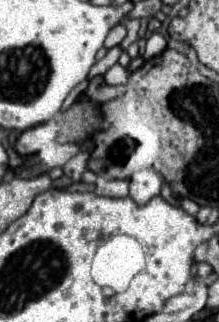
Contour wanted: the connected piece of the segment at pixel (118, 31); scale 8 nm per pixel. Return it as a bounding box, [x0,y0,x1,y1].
[104,24,126,48]

